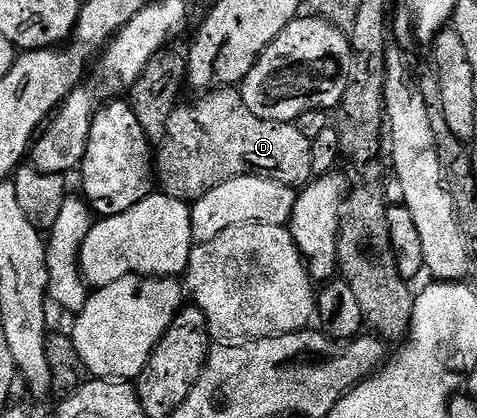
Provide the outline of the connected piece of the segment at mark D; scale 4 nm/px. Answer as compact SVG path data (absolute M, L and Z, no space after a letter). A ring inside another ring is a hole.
M221 87L202 94L191 105L180 104L168 118L167 133L155 153L160 190L175 200L197 202L223 181L262 174L301 189L314 178L311 169L313 141L303 137L296 122L267 121L247 108L235 87Z

